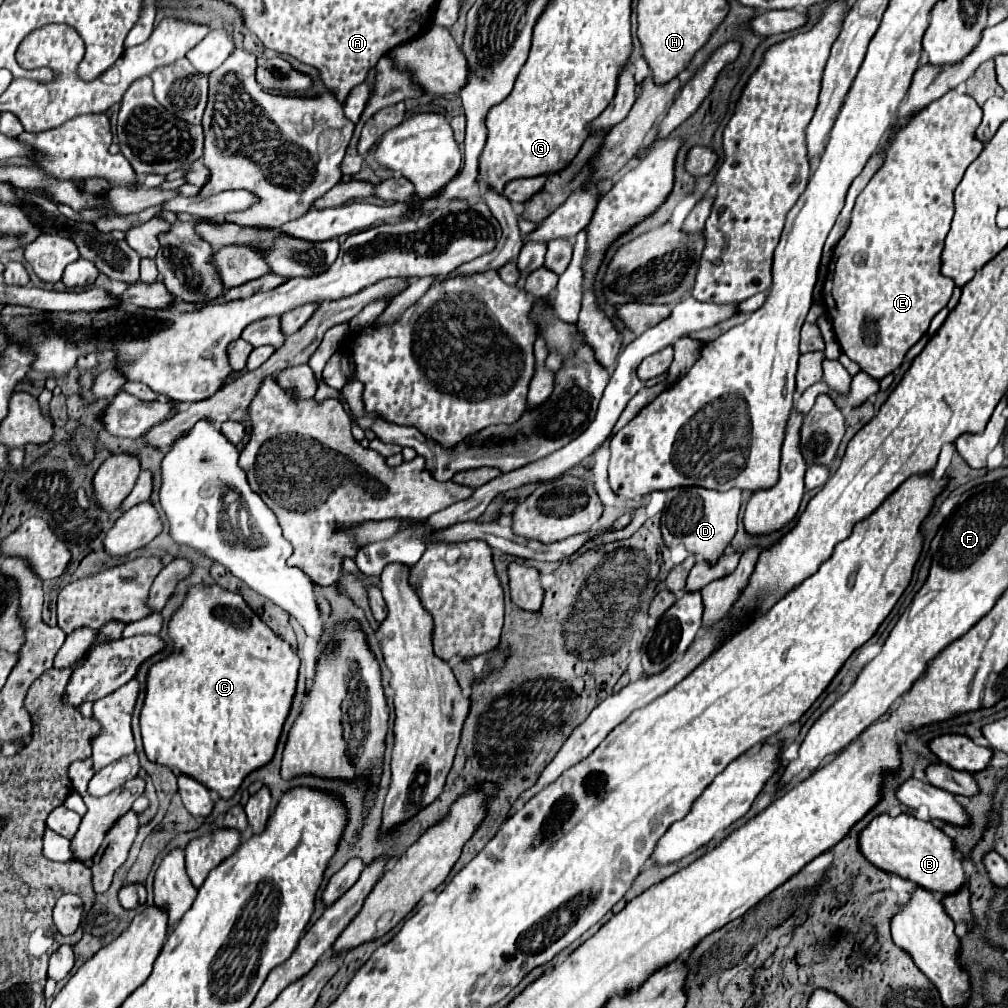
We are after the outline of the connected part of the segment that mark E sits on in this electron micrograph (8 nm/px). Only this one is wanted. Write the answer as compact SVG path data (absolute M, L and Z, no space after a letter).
M949 89L941 99L909 117L905 125L889 131L887 137L891 137L891 141L887 141L883 165L857 197L851 211L851 225L835 247L823 285L825 311L831 317L843 353L859 363L861 371L875 379L883 379L901 365L905 353L929 329L935 313L939 313L951 299L955 283L941 273L941 253L955 213L953 191L969 163L973 163L985 149L975 137L981 117L983 111L973 97Z

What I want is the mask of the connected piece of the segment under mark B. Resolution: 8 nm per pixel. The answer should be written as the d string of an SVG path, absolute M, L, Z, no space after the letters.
M881 813L859 833L857 843L859 851L865 855L867 861L883 871L897 873L903 879L909 879L929 891L949 893L967 881L961 861L953 855L951 837L937 829L933 823L921 821L915 815L901 813L893 817L889 813Z

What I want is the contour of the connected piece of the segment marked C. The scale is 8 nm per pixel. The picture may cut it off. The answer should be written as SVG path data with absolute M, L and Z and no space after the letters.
M191 585L189 593L183 601L183 605L171 615L169 627L167 627L169 637L173 639L174 653L161 659L159 663L153 663L149 667L147 673L147 691L145 691L145 701L143 701L143 709L141 709L141 717L139 717L139 727L141 727L141 735L143 735L143 747L147 753L147 759L173 767L177 769L177 773L189 773L193 779L197 779L199 783L203 783L205 787L213 789L219 797L229 799L237 787L241 785L243 777L247 773L251 773L253 769L265 765L271 761L273 753L275 753L275 745L283 727L283 721L289 713L289 705L291 705L291 697L295 693L295 683L297 683L297 669L299 669L299 657L297 653L285 643L281 641L251 609L249 605L243 601L243 597L239 593L231 593L227 589L223 589L221 585Z

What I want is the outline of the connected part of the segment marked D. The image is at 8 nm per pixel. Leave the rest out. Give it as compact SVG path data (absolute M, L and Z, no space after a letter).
M675 487L667 491L667 505L661 515L661 533L667 547L685 545L689 553L713 563L731 543L737 531L741 491L713 491L705 487Z

